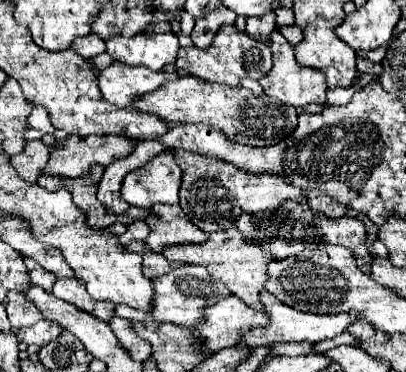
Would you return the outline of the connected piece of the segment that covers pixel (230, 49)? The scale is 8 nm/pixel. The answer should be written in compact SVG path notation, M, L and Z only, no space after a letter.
M222 25L218 29L214 41L210 43L210 47L206 47L206 49L180 47L176 67L184 69L190 75L200 77L204 81L226 83L230 87L236 87L240 83L240 79L244 79L244 77L252 77L252 79L264 77L272 69L272 53L266 43L246 37L246 33L236 31L234 25Z

